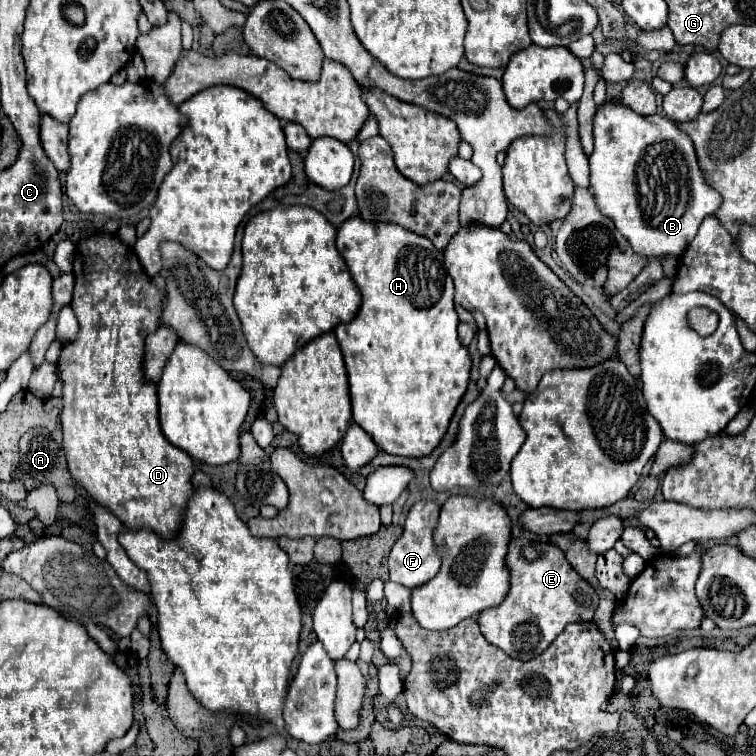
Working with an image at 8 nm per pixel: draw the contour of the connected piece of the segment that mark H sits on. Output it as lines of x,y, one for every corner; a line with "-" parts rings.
360,216
348,218
338,228
336,248
362,294
358,314
350,322
334,328
348,372
352,420
362,426
384,452
426,456
442,440
470,378
470,354
456,334
454,282
444,266
444,256
426,236
394,222
368,222

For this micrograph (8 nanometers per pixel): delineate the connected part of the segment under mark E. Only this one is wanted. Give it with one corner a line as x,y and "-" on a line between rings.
516,538
508,544
504,562
510,572
510,590
502,604
478,614
478,626
484,638
502,648
508,656
530,660
542,654
568,624
594,618
598,594
570,566
558,546
550,542
532,542
530,546
530,540

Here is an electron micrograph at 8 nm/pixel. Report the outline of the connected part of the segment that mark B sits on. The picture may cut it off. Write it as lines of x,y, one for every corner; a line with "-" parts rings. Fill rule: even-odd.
618,102
606,104
594,116
594,152
590,154
590,192
594,196
598,210
614,222
616,230
630,242
632,250
648,258
664,254
680,256
684,248
688,248
690,242
694,240
702,220
706,216
716,214
722,204
720,194
714,188
710,188
704,178
692,140
686,134
682,134
672,120
660,114
640,116
628,110
626,106
620,106
-
640,160
642,160
642,172
650,172
650,198
640,194
640,184
636,176

